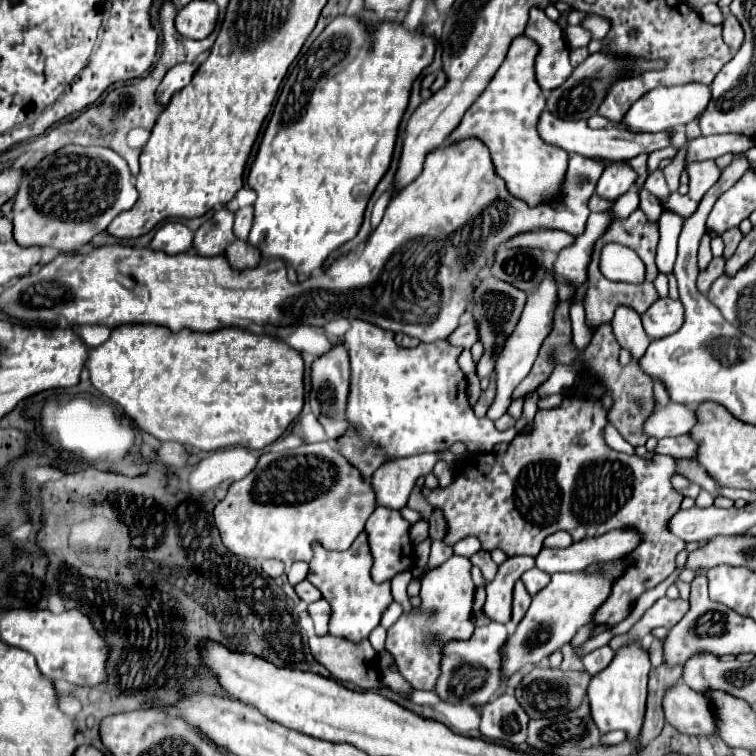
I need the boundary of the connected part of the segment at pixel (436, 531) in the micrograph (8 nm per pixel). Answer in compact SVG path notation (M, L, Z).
M434 511L432 517L430 517L430 537L442 539L444 533L446 533L446 525L444 525L444 523L446 523L446 521L442 519L442 515L440 515L438 511Z

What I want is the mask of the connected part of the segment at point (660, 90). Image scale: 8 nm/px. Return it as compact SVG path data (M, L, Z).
M700 83L678 85L678 87L656 87L632 105L632 109L624 117L624 123L632 133L658 133L658 131L674 129L698 119L708 107L710 99L712 99L710 87Z

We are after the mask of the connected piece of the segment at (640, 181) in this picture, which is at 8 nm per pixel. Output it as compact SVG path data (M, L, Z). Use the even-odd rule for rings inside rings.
M640 153L640 157L632 157L632 161L622 161L622 163L626 163L626 165L632 165L632 169L636 171L636 175L638 175L638 179L636 179L636 189L640 189L642 185L644 185L644 181L646 181L646 159L648 159L648 155L646 153Z

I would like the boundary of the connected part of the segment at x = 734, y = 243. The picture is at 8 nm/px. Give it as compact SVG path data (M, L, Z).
M734 227L734 229L728 229L728 231L722 235L722 239L724 239L724 243L726 243L724 259L730 259L730 257L732 257L732 253L736 251L736 247L738 247L740 239L742 239L742 233L740 233L740 229L738 229L738 227Z

